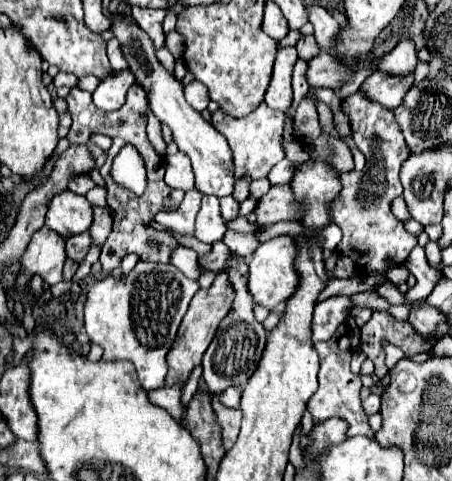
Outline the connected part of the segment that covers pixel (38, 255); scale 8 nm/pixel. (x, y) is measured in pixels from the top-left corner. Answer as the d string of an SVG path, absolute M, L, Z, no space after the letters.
M47 225L41 227L33 235L27 251L21 257L21 273L17 279L17 289L25 287L25 283L33 275L43 277L43 281L49 285L59 283L63 273L61 263L65 261L63 253L65 253L65 239L59 233L51 231Z

